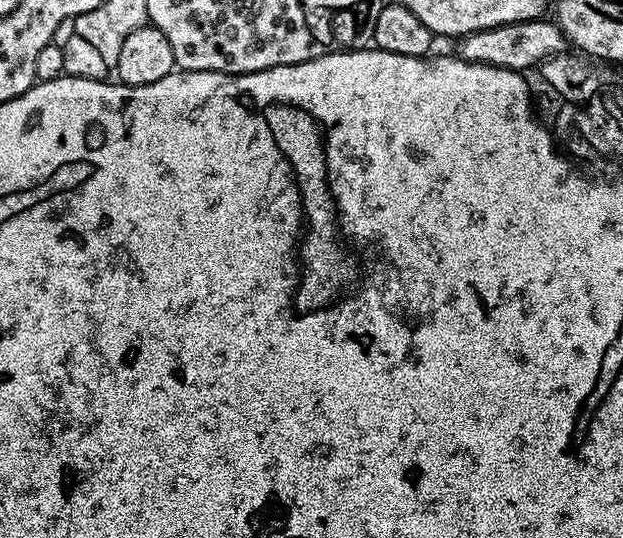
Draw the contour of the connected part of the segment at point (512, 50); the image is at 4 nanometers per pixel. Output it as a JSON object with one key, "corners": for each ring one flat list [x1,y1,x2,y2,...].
{"corners":[[553,18,511,22,507,26,495,26,491,30,479,30,460,37,456,44,455,55,460,60,499,66,522,74,528,73,528,68,533,68,536,64,541,64,544,60,559,55,565,47,567,48,563,30]]}

